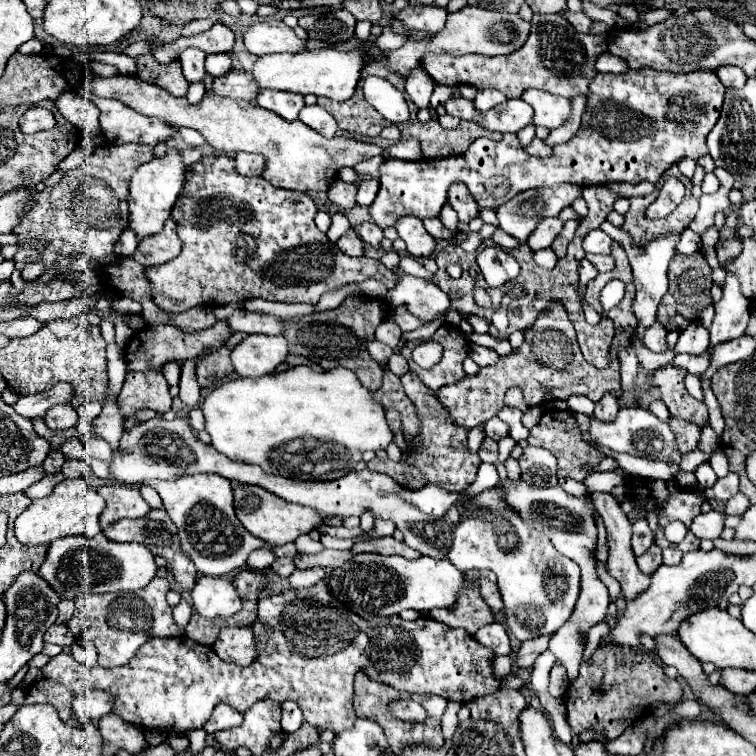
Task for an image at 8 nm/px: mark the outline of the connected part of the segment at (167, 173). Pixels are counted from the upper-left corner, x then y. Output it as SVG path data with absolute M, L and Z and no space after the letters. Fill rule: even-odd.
M168 148L164 158L146 162L134 172L130 180L128 204L130 204L130 228L138 234L138 240L150 234L158 234L164 228L164 222L170 218L172 206L180 196L184 182L186 182L186 164L178 148Z

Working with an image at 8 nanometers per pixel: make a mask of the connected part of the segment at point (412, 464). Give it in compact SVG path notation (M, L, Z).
M412 370L406 372L402 376L402 386L404 386L406 396L414 402L416 416L422 424L420 434L410 442L410 452L406 454L406 458L400 458L398 462L392 462L390 458L386 458L386 460L374 458L368 462L368 470L388 474L390 478L394 478L400 486L404 486L408 490L418 490L418 488L424 488L426 484L436 484L448 492L460 492L462 488L466 488L468 484L474 482L476 470L480 466L478 454L472 454L466 448L468 430L462 426L454 426L450 422L448 412L436 400L436 392L426 388L420 382L420 378L416 376L416 372L412 372Z

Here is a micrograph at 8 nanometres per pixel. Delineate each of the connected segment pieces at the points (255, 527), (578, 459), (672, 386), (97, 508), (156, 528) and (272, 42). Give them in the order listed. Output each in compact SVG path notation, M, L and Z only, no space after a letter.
M240 484L234 490L234 510L236 510L238 520L242 522L242 526L250 534L254 534L256 538L260 538L260 540L264 540L266 544L272 544L272 546L282 546L282 544L294 542L300 534L308 534L310 530L314 530L318 526L318 522L326 522L326 524L330 522L330 518L322 520L316 510L312 510L308 506L286 502L286 500L278 498L276 494L260 488L260 486Z
M548 410L548 412L544 412L540 422L530 430L528 444L530 446L548 448L548 450L552 450L556 454L556 458L558 458L558 478L584 480L584 472L582 472L580 466L584 462L596 464L596 462L600 462L604 458L604 454L600 450L596 450L588 442L584 442L582 432L578 428L578 422L576 422L576 418L568 410Z
M664 366L654 372L654 386L660 392L660 400L668 406L672 418L680 418L686 422L704 428L708 424L708 406L696 398L692 398L684 386L686 372L682 368Z
M84 478L62 480L60 484L54 486L52 494L48 494L46 498L40 498L40 500L32 500L32 504L16 518L16 522L14 522L16 538L28 546L50 544L56 538L74 536L74 534L92 538L100 532L98 518L104 510L104 504L106 502L98 496L98 492L92 486L88 486L88 482Z
M154 508L148 512L148 516L144 518L136 518L136 520L118 520L116 524L112 524L108 530L104 530L106 538L110 538L112 542L138 542L144 544L154 556L162 556L166 560L166 568L172 574L172 578L176 580L176 584L182 590L192 590L196 584L196 566L192 564L192 560L184 554L182 546L180 546L180 538L178 538L178 528L176 524L170 520L166 508Z
M262 20L244 32L244 44L250 54L264 56L274 52L302 52L306 42L282 20Z

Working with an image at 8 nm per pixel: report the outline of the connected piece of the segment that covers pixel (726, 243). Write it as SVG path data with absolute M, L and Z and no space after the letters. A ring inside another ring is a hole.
M728 218L726 220L726 228L722 230L720 240L716 244L716 252L718 252L718 260L720 260L720 266L722 268L726 268L742 252L742 242L736 238L734 226L736 226L736 222Z

